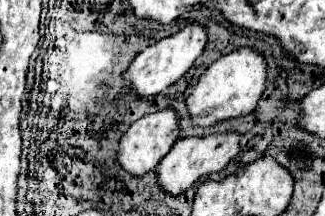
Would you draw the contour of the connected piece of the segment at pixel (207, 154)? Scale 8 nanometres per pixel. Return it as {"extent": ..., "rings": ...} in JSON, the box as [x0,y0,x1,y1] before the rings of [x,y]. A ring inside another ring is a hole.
{"extent":[156,130,242,196],"rings":[[[236,130],[224,132],[224,134],[180,138],[156,168],[158,184],[164,188],[164,192],[168,192],[172,196],[186,192],[198,180],[210,176],[212,172],[220,172],[222,168],[226,168],[226,164],[240,152],[240,140],[242,140],[242,134]]]}

